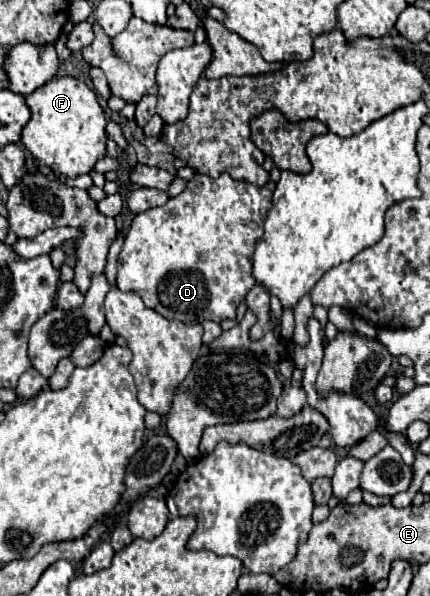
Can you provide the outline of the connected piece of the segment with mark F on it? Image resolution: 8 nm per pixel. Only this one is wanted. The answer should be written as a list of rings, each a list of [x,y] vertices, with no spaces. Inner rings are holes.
[[[55,77],[25,97],[31,119],[23,127],[21,143],[35,157],[39,167],[49,167],[63,177],[79,177],[93,169],[97,159],[105,157],[105,113],[93,89],[75,77]]]

